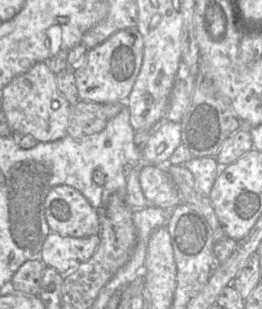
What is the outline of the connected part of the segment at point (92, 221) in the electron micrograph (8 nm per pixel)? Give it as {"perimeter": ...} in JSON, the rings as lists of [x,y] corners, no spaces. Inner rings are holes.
{"perimeter":[[[54,186],[45,198],[45,217],[51,232],[82,238],[99,234],[101,212],[76,188]]]}

